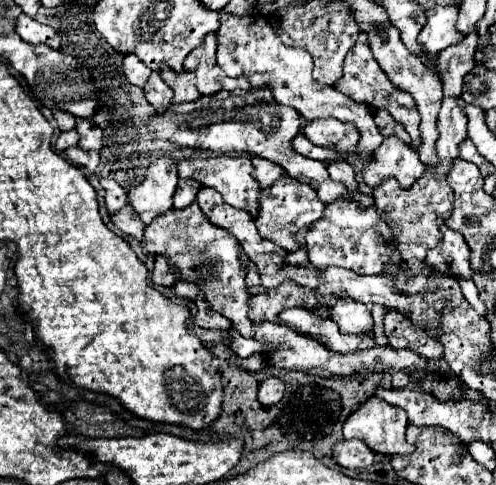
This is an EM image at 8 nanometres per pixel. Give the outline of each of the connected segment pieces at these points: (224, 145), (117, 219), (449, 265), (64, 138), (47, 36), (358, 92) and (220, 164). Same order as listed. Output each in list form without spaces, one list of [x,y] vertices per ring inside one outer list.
[[[267,86],[201,96],[193,104],[177,104],[177,108],[169,106],[165,112],[153,116],[147,122],[147,130],[153,132],[157,140],[171,140],[171,142],[177,142],[179,146],[199,148],[199,150],[215,150],[215,152],[237,150],[237,152],[251,152],[251,154],[263,156],[279,164],[287,172],[287,176],[313,186],[323,204],[331,204],[335,200],[345,198],[345,200],[357,202],[361,208],[373,206],[375,204],[373,196],[363,194],[359,190],[351,192],[347,190],[345,184],[333,182],[323,162],[317,162],[317,160],[311,160],[293,152],[291,140],[299,132],[299,126],[301,126],[301,116],[297,114],[297,110],[277,104]]]
[[[123,206],[119,212],[115,212],[115,214],[111,216],[111,222],[113,222],[121,232],[135,236],[135,239],[139,242],[142,241],[144,227],[146,227],[146,225],[135,212],[131,212],[131,206]]]
[[[441,226],[443,240],[437,248],[427,252],[425,266],[433,274],[445,274],[445,276],[461,276],[465,280],[471,280],[473,270],[469,268],[469,246],[465,244],[465,238],[459,232],[453,232],[447,226]]]
[[[69,130],[69,132],[61,132],[59,134],[59,138],[57,138],[57,142],[55,142],[55,148],[59,150],[59,152],[63,152],[63,150],[67,150],[69,146],[77,146],[79,144],[79,134],[77,134],[77,130]]]
[[[21,14],[17,18],[15,32],[29,44],[47,44],[53,50],[59,50],[59,46],[61,46],[61,36],[51,26],[39,24],[37,20],[29,18],[27,14]]]
[[[359,34],[353,48],[349,50],[349,54],[345,56],[343,62],[343,76],[337,80],[335,88],[343,94],[347,94],[349,98],[373,106],[373,108],[383,108],[387,110],[397,122],[401,122],[405,126],[405,130],[409,132],[409,136],[413,138],[413,146],[419,148],[421,144],[421,136],[419,136],[419,116],[417,116],[417,108],[413,104],[413,98],[407,92],[401,92],[399,88],[393,88],[393,84],[389,84],[389,78],[385,76],[385,72],[381,72],[379,64],[373,60],[369,42],[365,40],[365,34]]]
[[[209,158],[209,160],[181,160],[177,162],[179,178],[193,178],[207,188],[217,190],[227,204],[239,210],[247,210],[255,220],[259,214],[259,188],[253,180],[253,164],[249,158]]]

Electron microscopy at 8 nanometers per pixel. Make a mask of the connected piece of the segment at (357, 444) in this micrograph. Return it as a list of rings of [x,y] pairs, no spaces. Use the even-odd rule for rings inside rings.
[[[339,440],[333,446],[333,460],[341,468],[367,468],[375,462],[375,454],[363,444],[363,440]]]

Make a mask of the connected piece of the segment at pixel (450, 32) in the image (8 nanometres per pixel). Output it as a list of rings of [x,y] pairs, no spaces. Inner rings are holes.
[[[453,4],[433,6],[427,10],[427,24],[421,30],[419,44],[427,58],[437,58],[441,50],[461,42],[461,34],[455,30],[459,8]]]

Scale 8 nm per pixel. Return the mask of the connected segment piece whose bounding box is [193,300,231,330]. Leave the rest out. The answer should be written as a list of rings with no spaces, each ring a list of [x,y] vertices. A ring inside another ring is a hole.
[[[197,300],[195,306],[197,306],[197,316],[193,318],[195,326],[217,328],[217,330],[229,330],[231,328],[231,322],[225,316],[213,312],[213,308],[209,308],[209,304],[205,304],[205,300]]]

